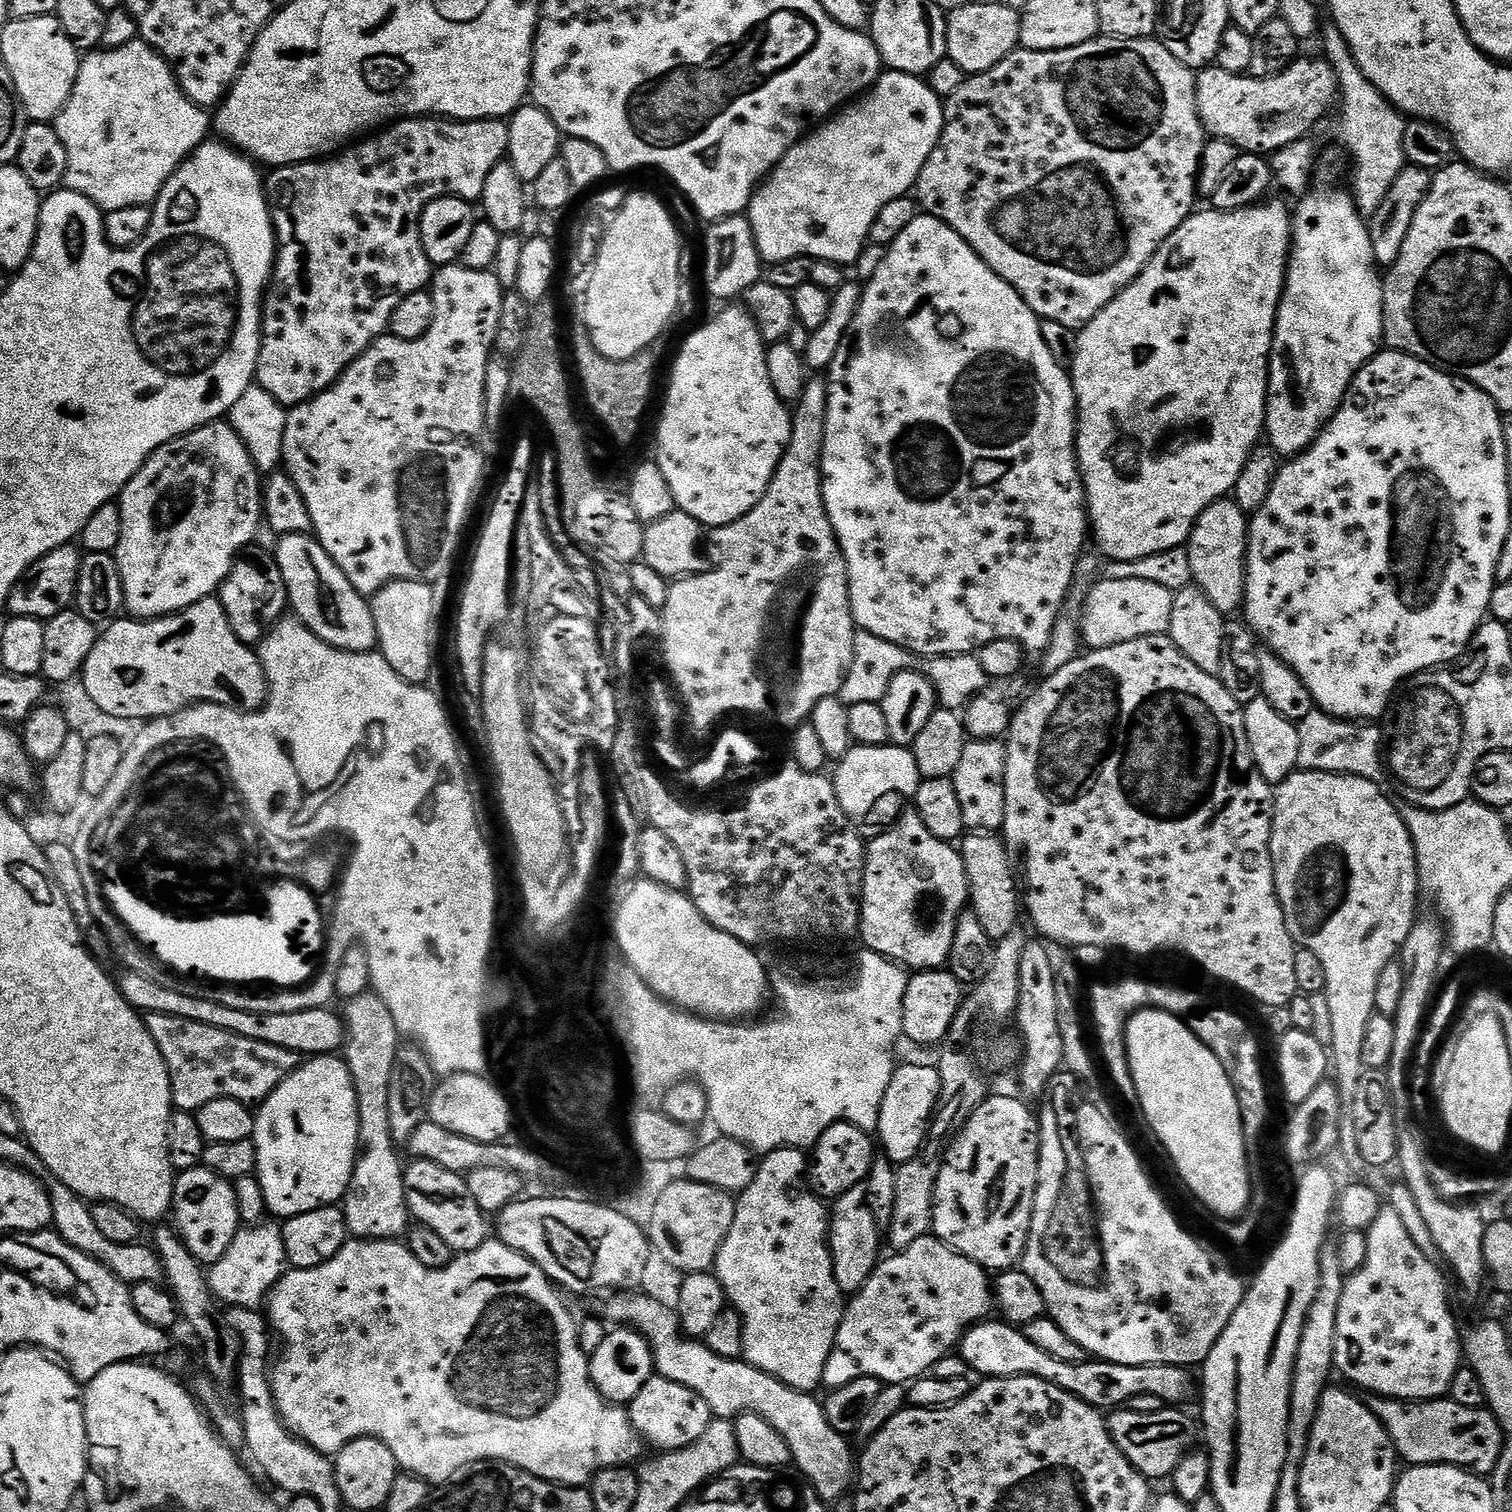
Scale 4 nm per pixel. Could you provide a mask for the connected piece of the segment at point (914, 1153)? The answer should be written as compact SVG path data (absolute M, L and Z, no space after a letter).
M904 1064L893 1071L890 1086L886 1086L886 1098L882 1098L878 1144L883 1155L899 1166L921 1155L930 1132L928 1119L933 1119L940 1098L940 1069L928 1064Z

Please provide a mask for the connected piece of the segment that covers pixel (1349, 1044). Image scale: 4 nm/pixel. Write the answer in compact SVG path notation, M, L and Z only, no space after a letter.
M1297 770L1286 777L1275 789L1272 801L1272 837L1270 838L1270 850L1272 851L1272 869L1274 870L1274 882L1276 893L1280 899L1280 905L1286 918L1286 930L1290 930L1292 941L1297 946L1310 950L1322 962L1322 970L1326 970L1326 986L1323 994L1329 1002L1330 1021L1333 1027L1333 1042L1330 1047L1330 1072L1334 1077L1334 1083L1340 1092L1340 1099L1351 1102L1362 1078L1366 1075L1366 1069L1362 1062L1362 1042L1366 1035L1366 1022L1370 1022L1373 1012L1376 1011L1374 1002L1374 990L1378 986L1380 972L1397 959L1398 953L1403 949L1410 930L1416 925L1418 913L1416 913L1416 896L1418 897L1418 877L1416 875L1416 851L1412 845L1412 836L1408 833L1408 827L1404 824L1401 809L1395 808L1388 801L1385 789L1379 784L1370 782L1366 778L1357 776L1339 776L1336 772L1306 772Z

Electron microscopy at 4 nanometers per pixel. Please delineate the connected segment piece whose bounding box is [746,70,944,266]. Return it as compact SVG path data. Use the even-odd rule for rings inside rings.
M885 71L863 96L841 107L831 118L801 136L771 175L752 193L746 215L761 261L811 256L813 261L828 261L839 266L854 263L863 254L864 244L869 243L868 235L882 206L899 196L908 196L915 189L922 166L937 145L943 129L944 100L930 90L927 79L905 72Z

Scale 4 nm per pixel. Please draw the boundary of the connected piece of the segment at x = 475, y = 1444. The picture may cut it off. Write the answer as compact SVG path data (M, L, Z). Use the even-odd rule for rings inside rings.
M498 1238L485 1240L482 1246L478 1246L478 1250L459 1253L452 1259L450 1266L442 1270L430 1270L422 1266L422 1262L410 1254L407 1243L349 1239L342 1250L338 1250L334 1258L322 1262L322 1266L286 1271L267 1297L266 1316L271 1331L284 1339L284 1353L280 1361L275 1361L270 1372L272 1397L276 1399L278 1414L285 1429L297 1440L305 1440L311 1448L329 1458L335 1457L350 1442L374 1438L387 1446L390 1454L394 1454L397 1469L422 1478L430 1486L447 1485L455 1477L452 1476L455 1472L485 1462L513 1464L515 1468L549 1480L551 1484L565 1486L584 1486L602 1470L635 1465L645 1455L643 1452L646 1451L646 1445L634 1430L627 1411L603 1400L592 1384L588 1369L590 1356L579 1345L578 1320L572 1317L571 1310L564 1305L559 1294L548 1275L533 1260L528 1260L521 1252L515 1252Z

